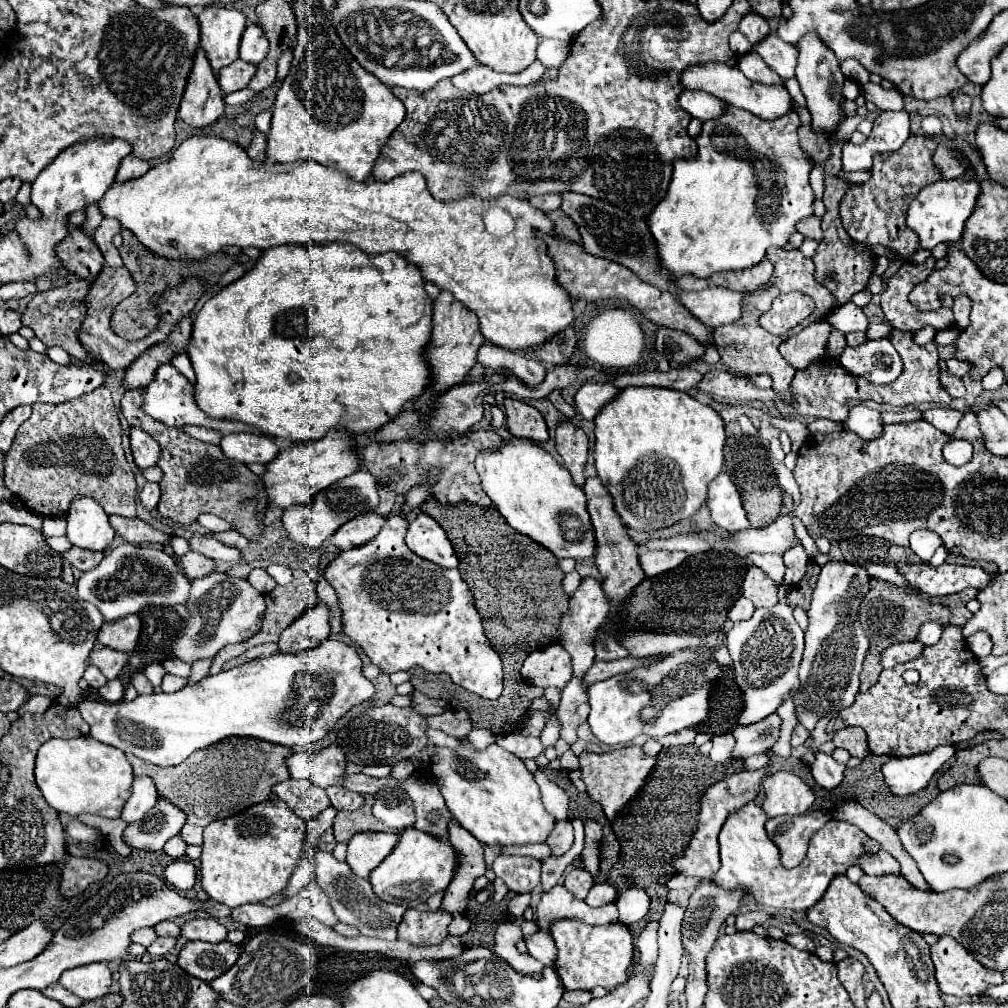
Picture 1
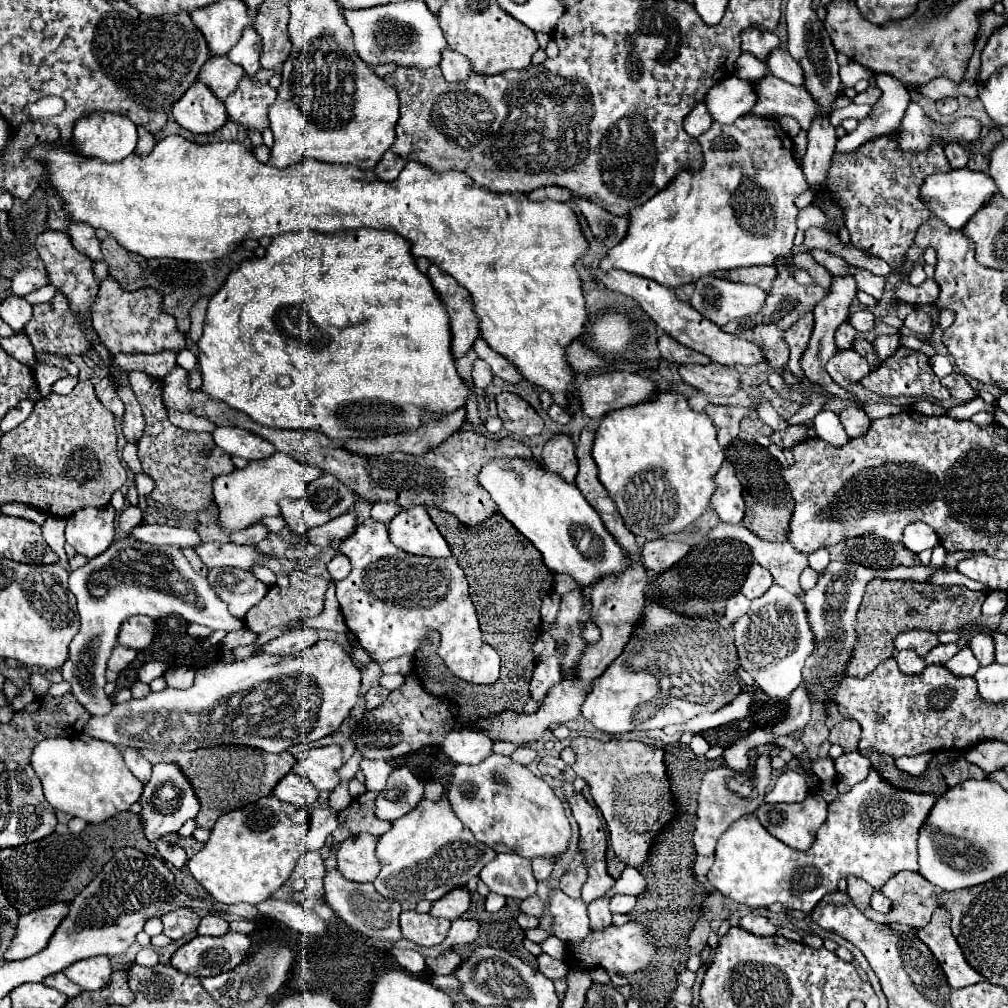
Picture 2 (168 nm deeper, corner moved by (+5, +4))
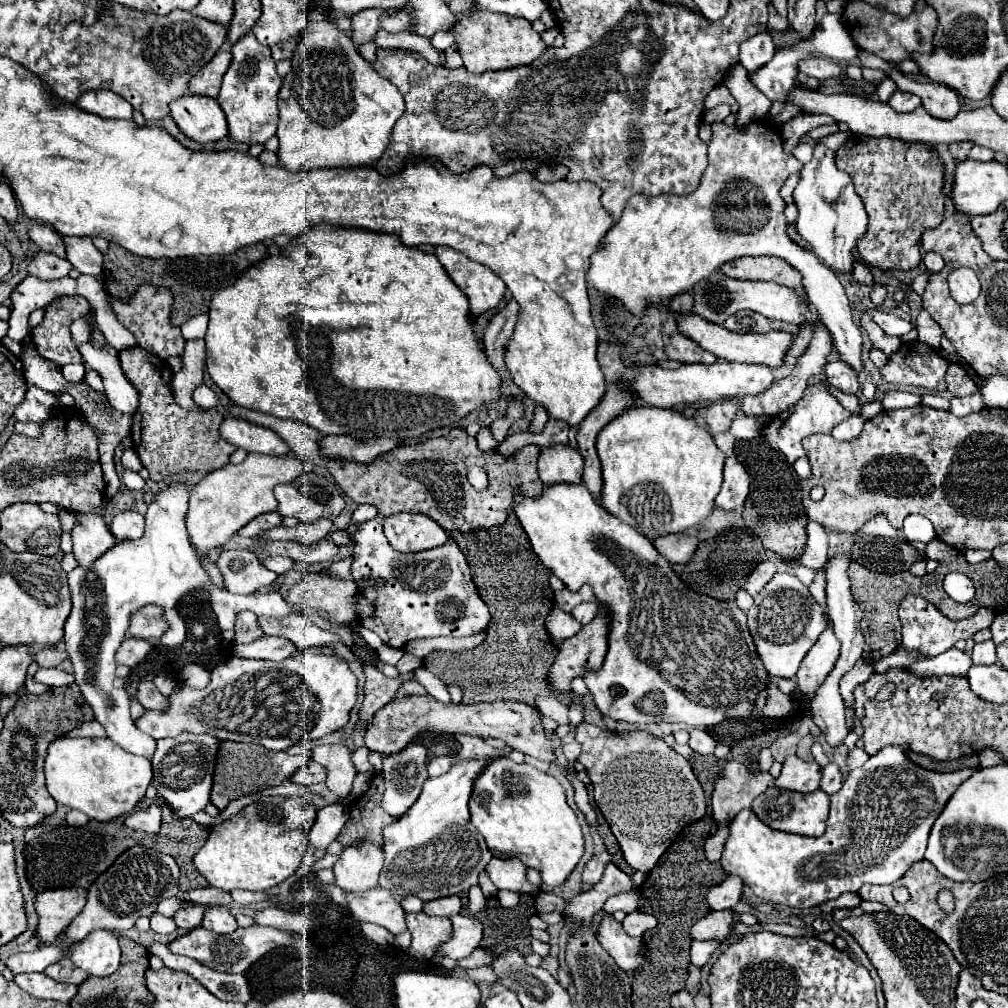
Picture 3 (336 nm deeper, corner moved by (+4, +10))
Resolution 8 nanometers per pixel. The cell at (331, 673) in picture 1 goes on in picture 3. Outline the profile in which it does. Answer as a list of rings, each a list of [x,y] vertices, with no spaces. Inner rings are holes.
[[[320,649],[296,651],[280,663],[232,657],[212,669],[212,683],[206,689],[192,691],[190,687],[176,687],[170,695],[168,711],[146,711],[138,719],[136,727],[154,739],[176,737],[180,731],[196,731],[216,735],[222,741],[258,743],[272,751],[284,751],[296,743],[320,739],[348,723],[350,711],[358,697],[358,681],[342,657],[328,649],[326,653],[318,651]]]

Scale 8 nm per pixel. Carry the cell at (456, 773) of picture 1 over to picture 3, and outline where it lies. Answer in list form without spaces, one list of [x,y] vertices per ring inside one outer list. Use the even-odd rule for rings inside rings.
[[[494,759],[484,775],[476,779],[476,787],[472,791],[470,799],[470,815],[472,815],[472,825],[482,833],[482,837],[488,843],[488,849],[492,851],[494,857],[520,857],[520,861],[526,867],[538,869],[542,875],[542,883],[548,887],[558,887],[562,885],[578,861],[584,855],[584,835],[582,827],[578,823],[576,813],[570,809],[566,803],[566,793],[564,787],[548,773],[538,771],[536,767],[524,763],[518,765],[512,759]]]

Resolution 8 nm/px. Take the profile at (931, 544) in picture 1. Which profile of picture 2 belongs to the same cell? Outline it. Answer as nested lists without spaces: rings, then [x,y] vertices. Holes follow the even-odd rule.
[[[911,523],[905,527],[905,533],[903,533],[903,545],[913,551],[913,553],[921,553],[925,549],[931,549],[939,543],[937,539],[937,533],[927,527],[925,523]]]

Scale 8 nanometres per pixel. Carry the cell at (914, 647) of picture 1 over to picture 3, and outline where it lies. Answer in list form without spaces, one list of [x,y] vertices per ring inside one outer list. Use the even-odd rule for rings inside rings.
[[[906,597],[902,603],[900,603],[900,609],[898,609],[898,615],[900,615],[900,623],[902,623],[902,647],[908,649],[908,651],[918,651],[920,655],[926,655],[926,657],[934,657],[934,655],[940,655],[948,649],[954,647],[956,641],[960,639],[970,639],[976,631],[980,629],[986,629],[990,627],[990,623],[994,621],[996,613],[994,611],[988,611],[988,609],[980,609],[976,615],[964,619],[964,621],[952,621],[948,617],[944,617],[932,603],[928,603],[926,599],[922,597]]]

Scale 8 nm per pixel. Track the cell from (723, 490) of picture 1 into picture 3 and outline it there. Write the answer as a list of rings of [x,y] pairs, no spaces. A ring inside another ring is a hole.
[[[728,457],[724,463],[724,483],[716,497],[716,505],[730,511],[740,507],[750,491],[750,475],[736,457]]]

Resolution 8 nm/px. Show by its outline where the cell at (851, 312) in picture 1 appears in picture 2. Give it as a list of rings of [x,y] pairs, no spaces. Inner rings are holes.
[[[859,309],[859,311],[855,311],[855,313],[851,313],[849,315],[849,319],[847,319],[857,331],[869,331],[869,329],[873,329],[873,321],[875,321],[875,317],[873,317],[873,313],[871,311],[867,311],[867,309]]]

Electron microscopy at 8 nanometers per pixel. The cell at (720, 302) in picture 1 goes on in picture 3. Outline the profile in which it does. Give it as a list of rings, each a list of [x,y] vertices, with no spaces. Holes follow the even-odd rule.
[[[716,271],[708,279],[704,279],[704,283],[698,283],[694,287],[694,311],[710,323],[722,325],[730,315],[734,315],[740,309],[752,309],[756,313],[762,313],[768,319],[780,319],[786,323],[794,323],[798,327],[818,321],[818,313],[816,311],[812,313],[810,301],[806,299],[806,295],[800,297],[800,293],[796,293],[794,289],[784,287],[780,283],[736,281],[736,279],[728,279],[726,275],[720,275],[720,271]]]

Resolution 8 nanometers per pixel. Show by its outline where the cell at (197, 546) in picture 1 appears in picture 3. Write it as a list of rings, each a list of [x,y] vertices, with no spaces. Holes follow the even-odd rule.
[[[136,511],[118,513],[110,523],[110,531],[118,541],[140,539],[140,535],[144,533],[144,517]]]

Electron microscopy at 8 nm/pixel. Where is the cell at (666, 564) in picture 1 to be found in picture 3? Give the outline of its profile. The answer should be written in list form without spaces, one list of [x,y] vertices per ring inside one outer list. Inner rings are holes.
[[[676,533],[654,539],[654,545],[658,547],[660,555],[664,555],[670,563],[688,563],[698,547],[698,539],[692,535]]]

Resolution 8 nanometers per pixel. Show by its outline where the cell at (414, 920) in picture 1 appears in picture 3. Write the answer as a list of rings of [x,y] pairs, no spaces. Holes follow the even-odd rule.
[[[424,913],[406,915],[412,943],[408,955],[420,961],[432,959],[442,943],[452,937],[452,921],[448,917],[430,917]]]

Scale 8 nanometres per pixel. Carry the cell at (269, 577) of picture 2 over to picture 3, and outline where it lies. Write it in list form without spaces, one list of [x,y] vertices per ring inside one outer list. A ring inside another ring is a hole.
[[[272,555],[272,557],[268,557],[268,559],[264,559],[262,561],[264,563],[264,567],[268,567],[270,571],[274,571],[274,573],[286,573],[286,571],[290,571],[292,567],[294,567],[294,559],[290,559],[290,557],[282,557],[282,555]]]

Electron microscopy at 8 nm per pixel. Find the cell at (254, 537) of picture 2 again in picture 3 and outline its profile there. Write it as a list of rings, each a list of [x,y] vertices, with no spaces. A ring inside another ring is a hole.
[[[270,511],[270,513],[264,513],[264,515],[258,515],[256,519],[252,519],[248,525],[244,525],[238,535],[242,537],[258,537],[260,533],[276,527],[282,523],[282,515],[278,511]]]

